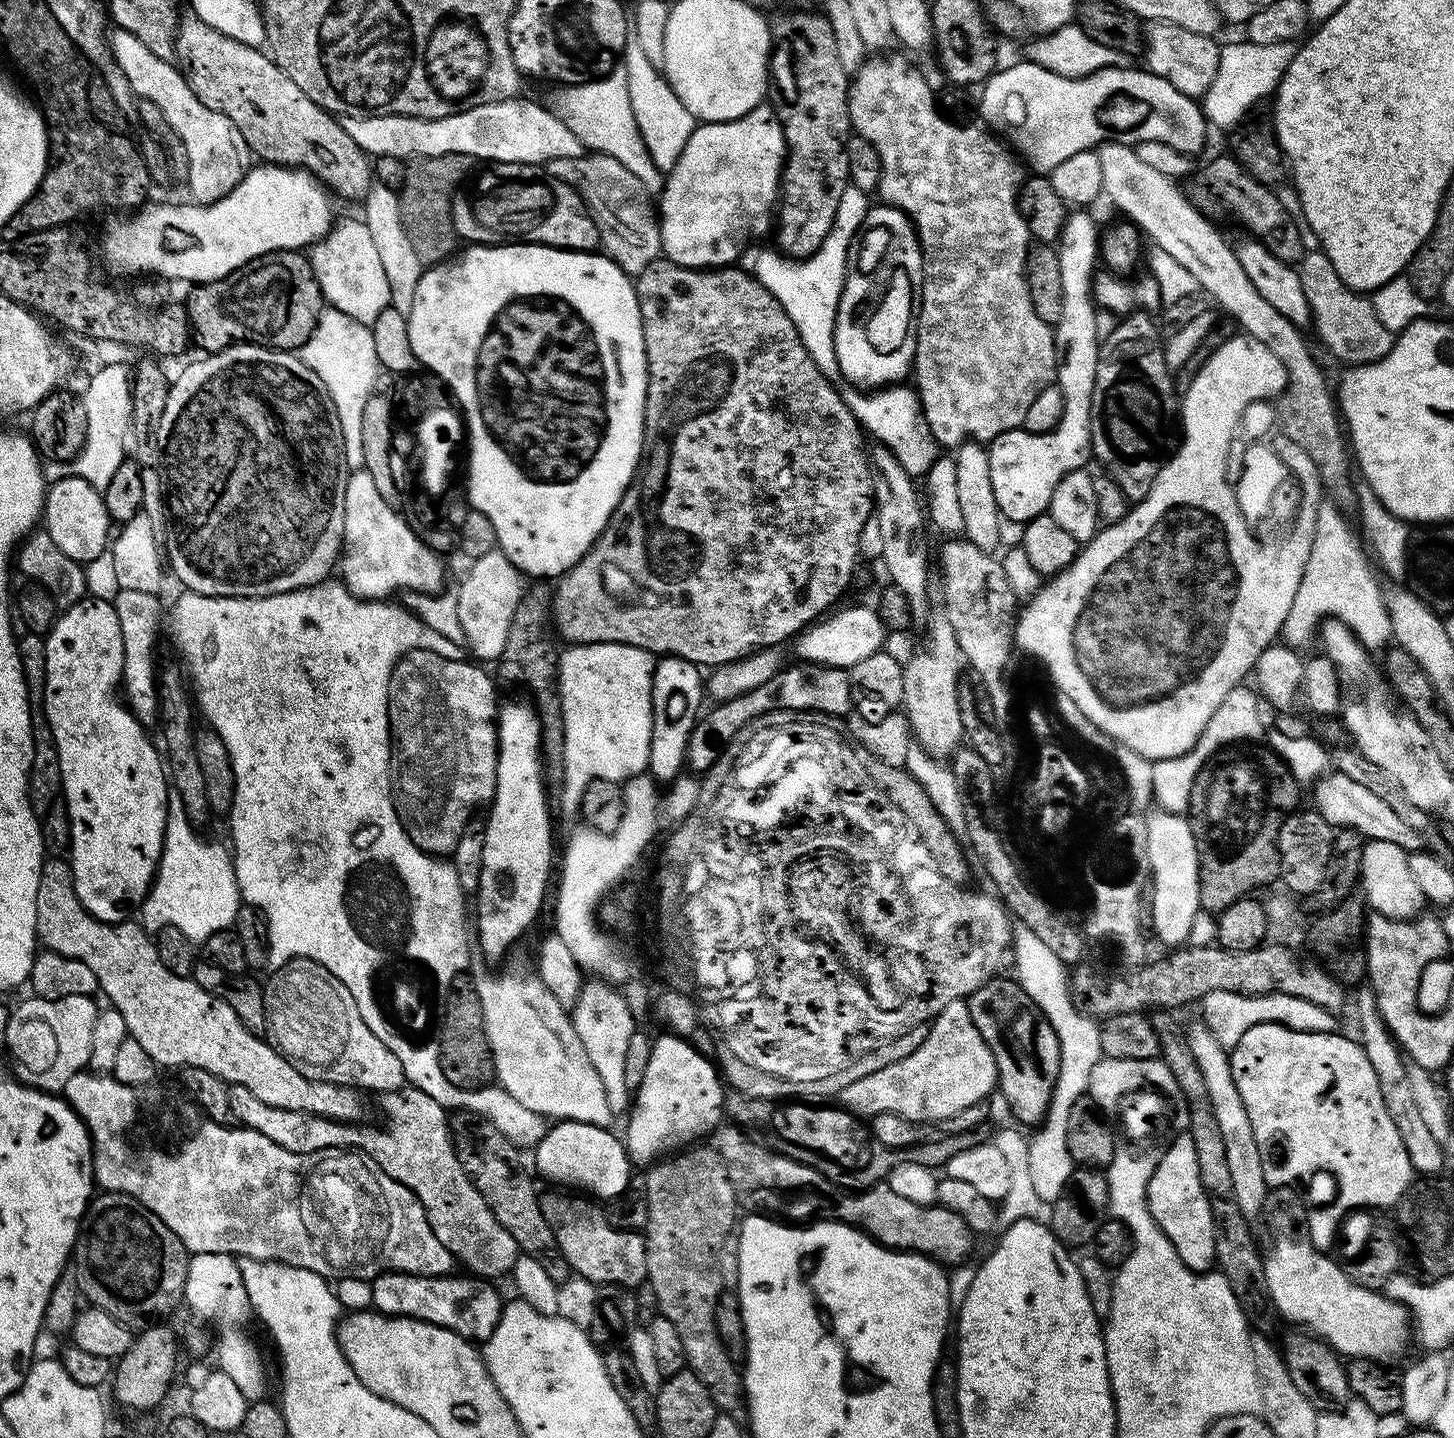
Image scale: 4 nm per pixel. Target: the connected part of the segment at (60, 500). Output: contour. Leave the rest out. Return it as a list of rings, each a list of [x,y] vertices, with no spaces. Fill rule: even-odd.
[[[65,476],[66,478],[56,481],[53,485],[51,483],[45,493],[42,513],[44,528],[66,556],[81,564],[88,564],[100,557],[103,551],[107,551],[110,542],[108,528],[112,521],[108,517],[99,489],[90,486],[80,476]]]

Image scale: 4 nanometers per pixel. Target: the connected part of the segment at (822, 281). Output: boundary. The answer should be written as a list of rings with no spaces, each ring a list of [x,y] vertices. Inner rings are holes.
[[[849,186],[842,194],[842,202],[838,202],[838,214],[826,242],[818,246],[818,250],[807,260],[791,260],[785,258],[779,251],[764,252],[756,260],[754,275],[774,298],[786,310],[790,322],[800,335],[800,341],[806,346],[810,358],[822,370],[822,374],[833,382],[841,379],[836,347],[832,332],[836,329],[836,307],[844,289],[844,275],[848,273],[848,248],[856,239],[868,209],[870,207],[869,193]]]

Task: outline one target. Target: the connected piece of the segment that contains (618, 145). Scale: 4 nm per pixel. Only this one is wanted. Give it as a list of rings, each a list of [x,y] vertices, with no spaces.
[[[618,63],[607,76],[587,84],[569,85],[558,98],[557,116],[568,126],[585,149],[605,153],[608,157],[617,158],[622,166],[646,186],[648,192],[658,194],[664,189],[665,173],[654,166],[642,140],[638,124],[634,119],[633,106],[630,104],[626,68]]]

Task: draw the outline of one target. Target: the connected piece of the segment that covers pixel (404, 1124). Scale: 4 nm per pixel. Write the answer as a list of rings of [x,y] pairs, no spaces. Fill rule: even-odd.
[[[234,1084],[228,1092],[231,1115],[236,1115],[243,1127],[266,1134],[270,1142],[278,1142],[278,1146],[286,1150],[321,1152],[327,1148],[347,1148],[374,1158],[390,1178],[415,1194],[430,1230],[434,1230],[434,1238],[446,1246],[453,1261],[460,1263],[461,1260],[469,1273],[480,1278],[507,1277],[522,1255],[521,1248],[499,1224],[482,1194],[459,1165],[449,1131],[449,1113],[422,1090],[405,1086],[399,1092],[383,1093],[380,1108],[384,1111],[384,1128],[355,1128],[358,1126],[352,1122],[266,1106],[266,1102],[254,1098],[246,1086]]]

